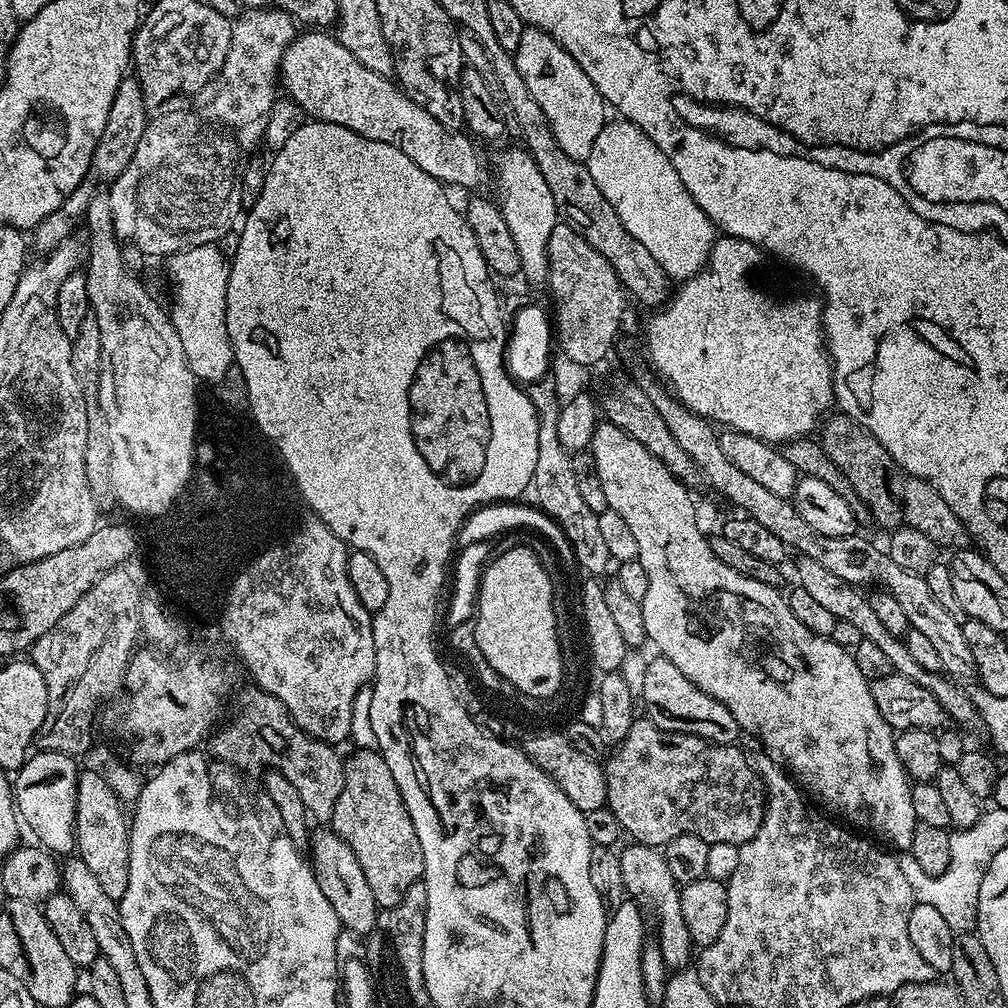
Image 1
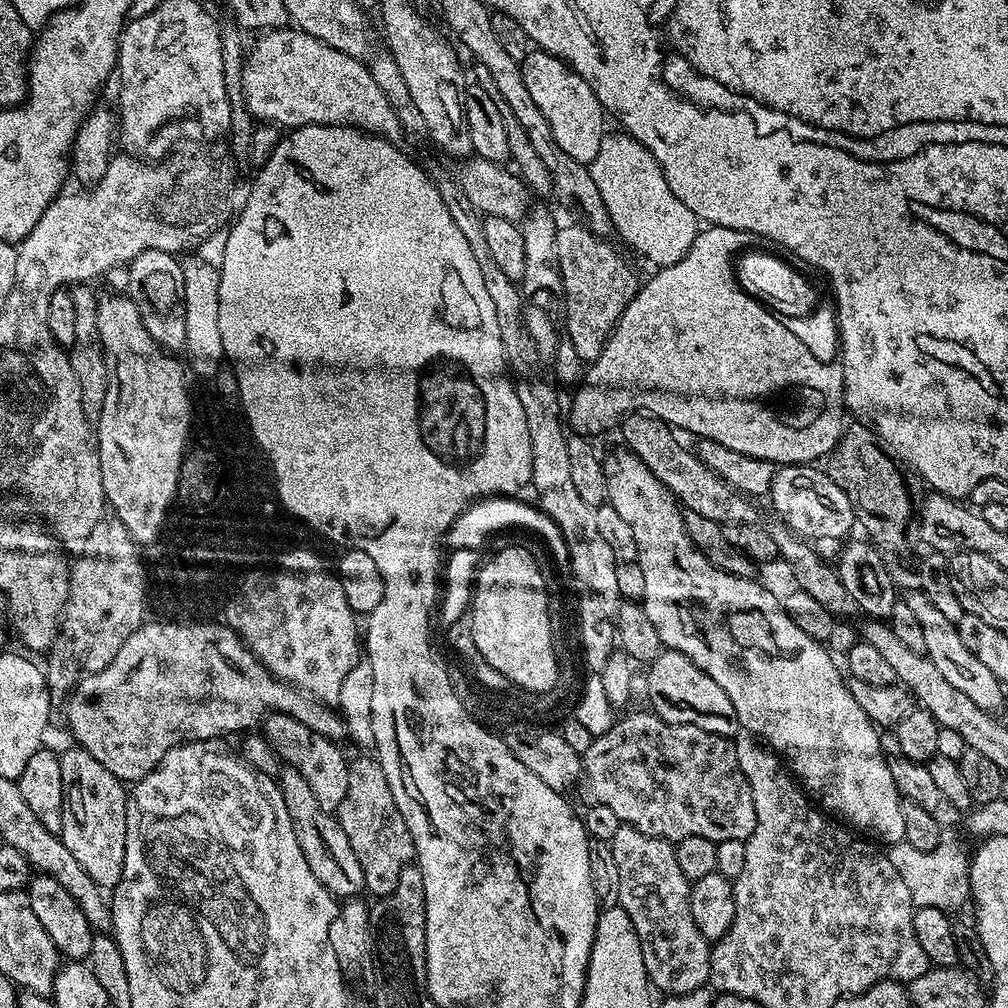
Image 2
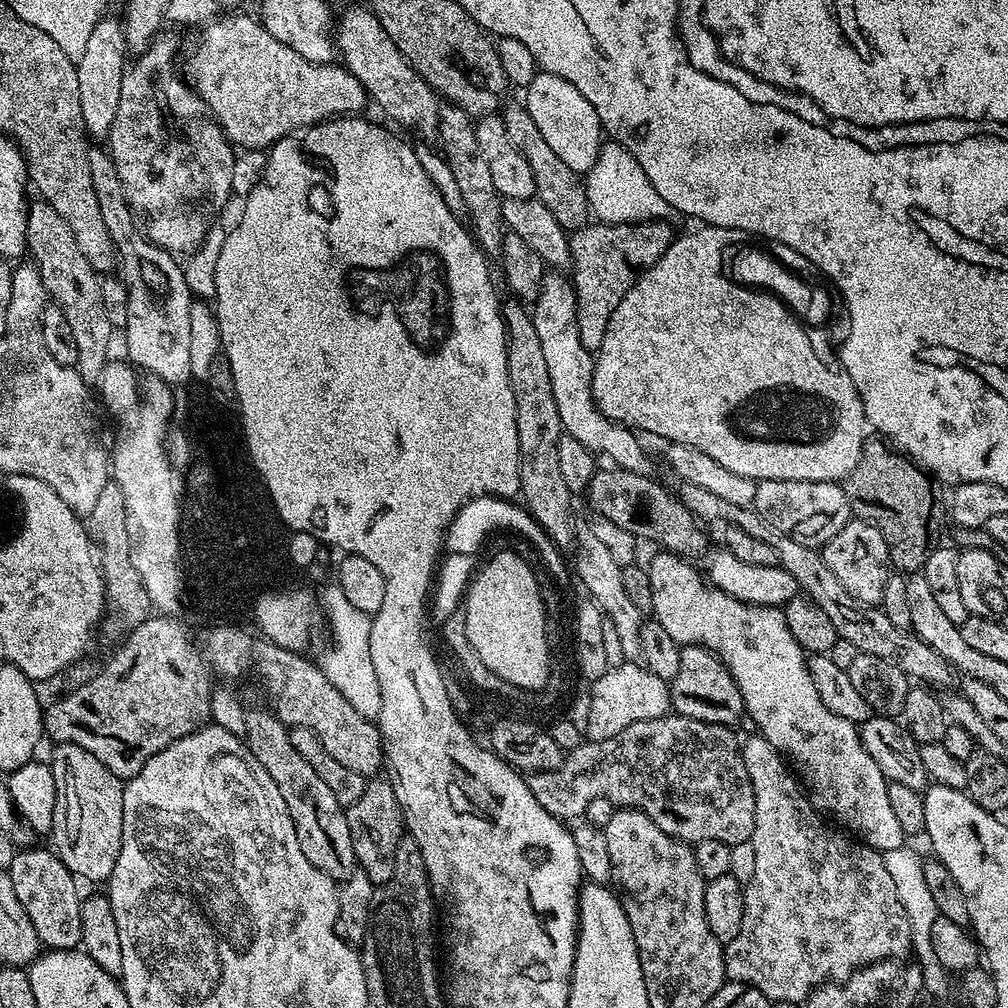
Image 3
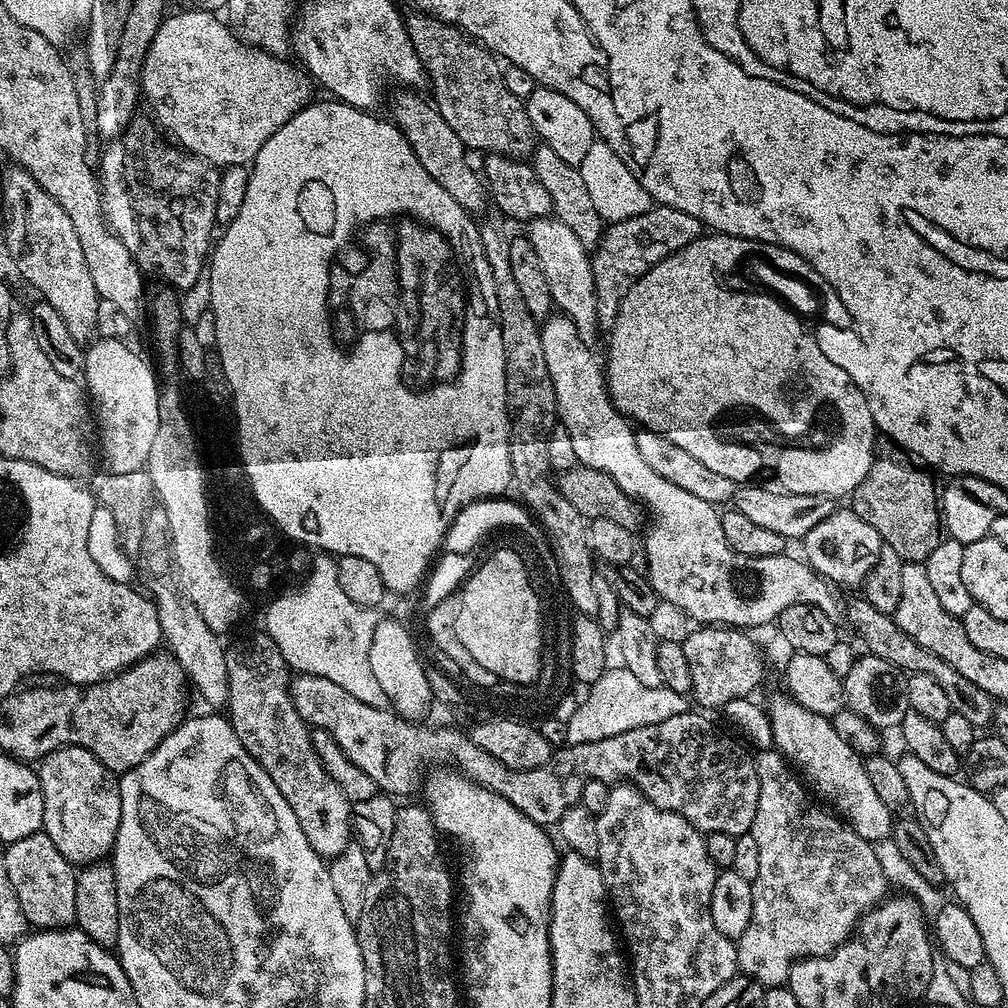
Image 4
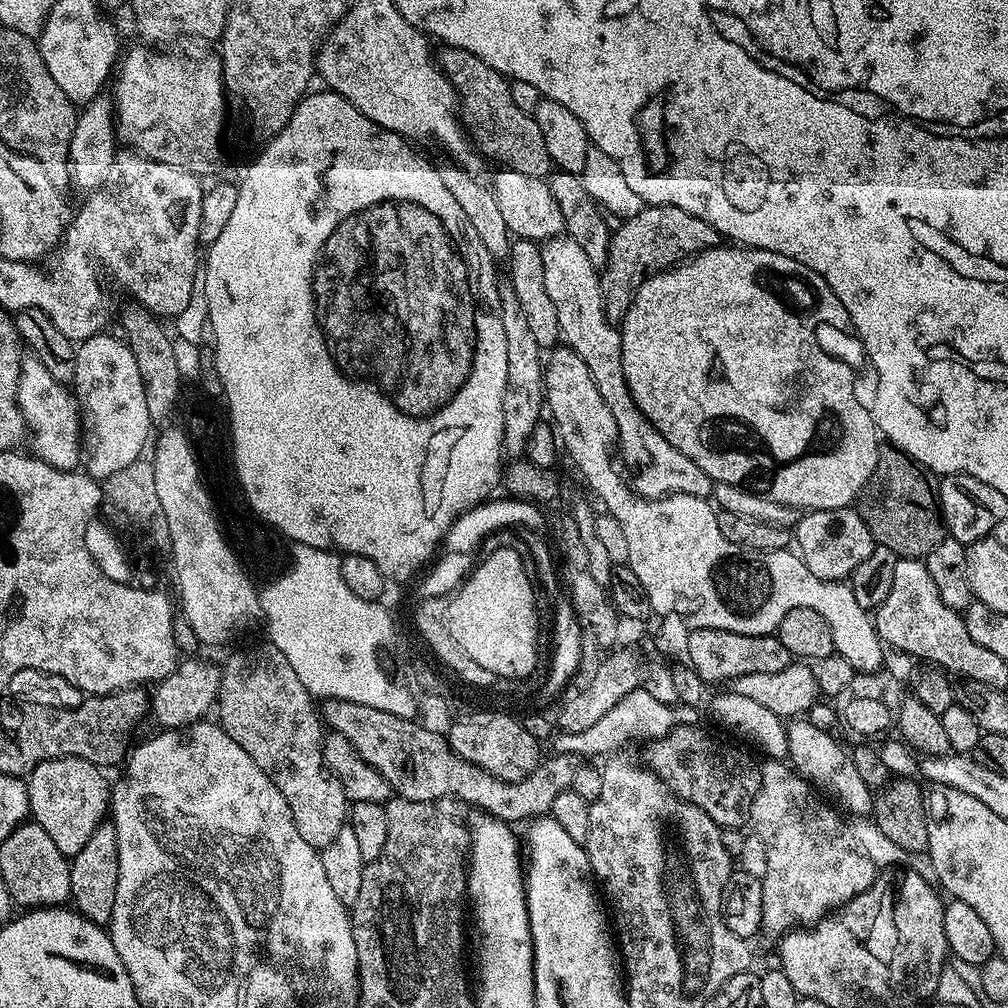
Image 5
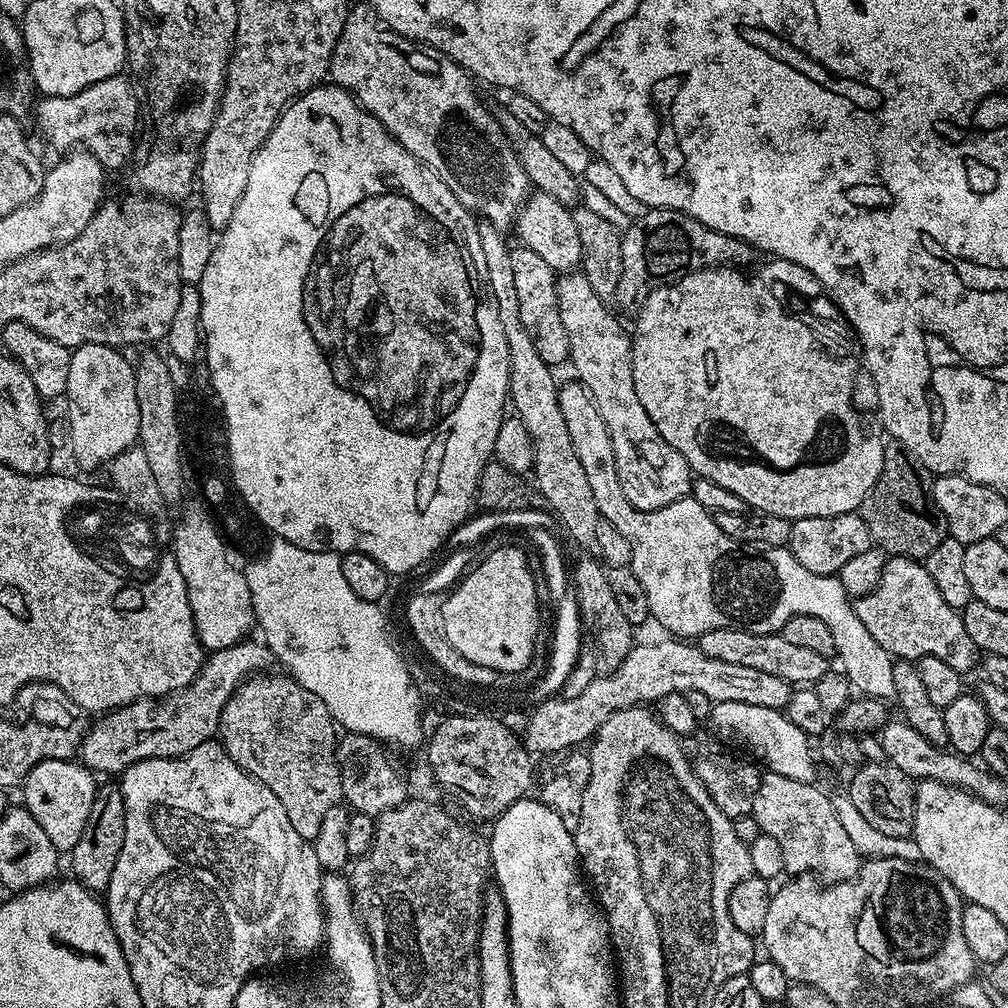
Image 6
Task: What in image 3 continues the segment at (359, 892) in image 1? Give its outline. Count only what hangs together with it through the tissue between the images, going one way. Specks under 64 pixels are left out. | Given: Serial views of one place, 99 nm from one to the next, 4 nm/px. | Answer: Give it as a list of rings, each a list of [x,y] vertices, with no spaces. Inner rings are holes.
[[[267,707],[248,710],[245,720],[247,746],[253,752],[254,758],[266,768],[266,773],[274,778],[279,793],[286,800],[290,818],[294,822],[294,830],[298,834],[298,846],[302,846],[302,854],[306,854],[306,858],[310,858],[310,862],[314,862],[314,866],[318,866],[318,870],[322,870],[322,874],[326,874],[333,882],[347,880],[353,872],[357,871],[358,865],[354,854],[354,842],[350,842],[348,813],[338,802],[334,790],[330,790],[330,786],[326,786],[326,782],[318,774],[318,770],[314,770],[314,766],[310,766],[310,762],[306,762],[306,758],[302,758],[302,754],[298,754],[298,750],[294,750],[294,742],[290,742],[288,725],[280,721],[271,710]]]

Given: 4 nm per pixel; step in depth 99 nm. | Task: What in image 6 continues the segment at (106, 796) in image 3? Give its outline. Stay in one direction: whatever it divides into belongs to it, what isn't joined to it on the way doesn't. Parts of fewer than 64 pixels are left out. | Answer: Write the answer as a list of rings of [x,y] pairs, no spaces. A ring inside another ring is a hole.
[[[75,759],[38,762],[34,766],[34,770],[30,770],[30,774],[24,779],[22,804],[30,814],[34,814],[38,826],[42,826],[42,830],[50,838],[50,842],[54,842],[56,851],[68,854],[71,853],[74,846],[78,846],[78,838],[82,838],[82,830],[86,830],[86,818],[90,818],[90,806],[94,806],[94,794],[97,787],[98,780],[94,773]]]

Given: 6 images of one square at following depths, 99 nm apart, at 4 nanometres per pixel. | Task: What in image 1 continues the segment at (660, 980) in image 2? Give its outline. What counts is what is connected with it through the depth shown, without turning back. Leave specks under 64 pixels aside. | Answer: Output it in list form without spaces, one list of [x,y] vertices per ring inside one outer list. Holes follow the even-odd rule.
[[[632,842],[629,845],[629,848],[619,849],[625,893],[651,919],[652,916],[656,919],[654,943],[662,950],[662,958],[668,969],[687,969],[694,956],[694,945],[690,930],[686,928],[686,918],[682,918],[681,885],[672,877],[670,866],[666,864],[666,858],[659,847],[639,842]]]

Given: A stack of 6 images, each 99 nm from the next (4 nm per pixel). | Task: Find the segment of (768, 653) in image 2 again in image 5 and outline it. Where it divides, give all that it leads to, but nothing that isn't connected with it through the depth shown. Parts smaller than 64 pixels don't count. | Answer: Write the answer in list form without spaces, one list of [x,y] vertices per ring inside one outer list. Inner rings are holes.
[[[796,718],[787,725],[786,735],[788,738],[786,756],[791,767],[799,772],[812,785],[813,789],[819,790],[825,797],[833,796],[837,800],[835,803],[845,813],[853,812],[853,817],[864,818],[871,813],[874,803],[873,789],[868,788],[866,782],[862,782],[849,749],[847,747],[844,749],[835,740],[832,732],[822,731],[806,718]]]

